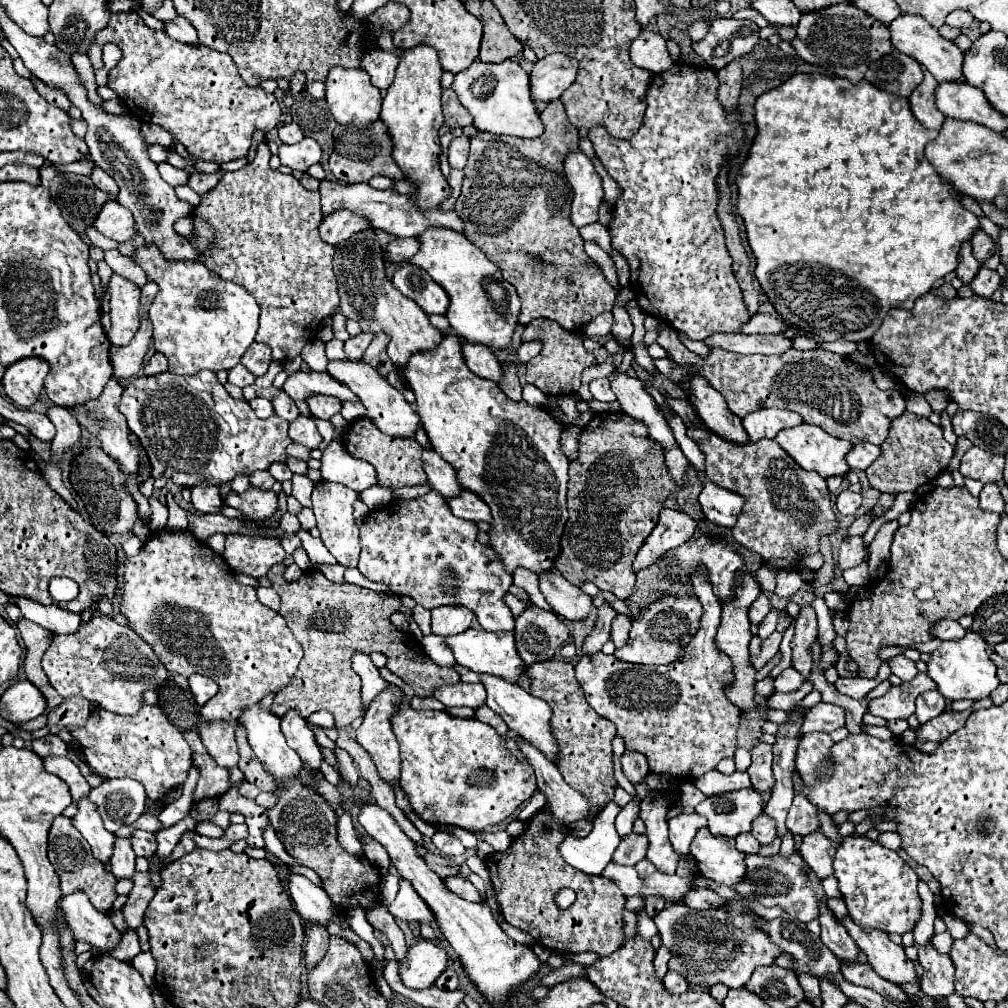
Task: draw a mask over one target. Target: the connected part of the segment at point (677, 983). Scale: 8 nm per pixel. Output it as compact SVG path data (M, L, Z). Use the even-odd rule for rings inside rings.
M668 972L662 982L664 982L664 988L666 988L668 992L672 992L672 994L682 994L682 992L688 990L686 980L684 980L678 972Z

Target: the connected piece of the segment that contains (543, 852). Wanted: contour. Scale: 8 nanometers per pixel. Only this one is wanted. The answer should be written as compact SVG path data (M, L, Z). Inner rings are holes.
M546 804L530 818L526 830L512 840L508 850L486 858L498 908L508 924L528 932L538 944L552 952L596 952L600 956L610 956L624 942L622 910L626 898L612 880L584 874L562 858L560 844L568 834L570 826L560 824L552 812L548 812ZM562 888L572 888L576 892L576 902L566 910L558 908L554 902Z

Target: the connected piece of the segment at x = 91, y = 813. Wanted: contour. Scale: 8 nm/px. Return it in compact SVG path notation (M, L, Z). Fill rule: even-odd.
M84 798L78 806L78 814L72 818L76 830L88 840L90 848L92 848L92 856L96 856L96 860L100 860L104 866L108 866L108 860L112 856L112 844L114 844L114 834L110 834L104 824L100 814L96 812L96 806Z

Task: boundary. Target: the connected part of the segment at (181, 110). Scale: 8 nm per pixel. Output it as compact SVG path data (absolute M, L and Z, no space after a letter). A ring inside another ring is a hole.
M134 10L112 14L108 26L96 34L94 42L88 48L88 58L94 66L94 70L100 70L104 66L102 46L108 42L116 44L122 50L122 60L108 74L108 86L120 94L128 112L136 120L162 126L164 130L168 130L172 134L172 138L176 142L184 144L196 160L222 164L222 162L230 162L234 158L242 158L248 154L248 148L252 144L252 134L256 130L270 132L280 122L282 108L280 108L276 96L266 94L262 88L244 84L234 60L228 54L216 52L206 46L186 46L186 44L180 44L180 42L168 38L166 32L150 30L144 24L144 20L138 16L138 12L134 12Z

